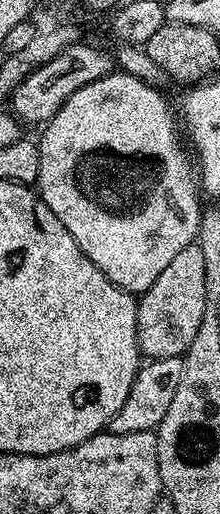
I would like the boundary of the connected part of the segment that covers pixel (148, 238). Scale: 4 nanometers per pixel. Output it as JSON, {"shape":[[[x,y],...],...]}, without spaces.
{"shape":[[[112,71],[104,79],[96,79],[96,83],[88,83],[88,87],[80,87],[80,91],[73,93],[60,107],[60,111],[56,111],[56,115],[51,121],[45,122],[44,128],[41,130],[41,132],[43,131],[42,141],[37,142],[40,155],[40,171],[36,182],[38,196],[52,211],[52,215],[56,215],[56,219],[60,219],[60,223],[64,223],[64,227],[68,227],[68,231],[72,235],[72,239],[76,239],[80,251],[84,251],[84,255],[88,255],[88,259],[92,259],[92,263],[96,263],[96,267],[100,267],[100,271],[104,271],[104,275],[108,279],[112,279],[112,283],[116,283],[116,287],[135,295],[146,293],[148,287],[152,287],[152,283],[156,283],[160,271],[164,271],[164,267],[168,267],[168,263],[172,263],[174,256],[179,251],[184,251],[184,247],[195,244],[200,215],[203,210],[203,206],[198,205],[198,185],[194,182],[194,169],[190,166],[185,151],[182,150],[182,141],[178,138],[178,129],[174,126],[170,105],[162,98],[162,92],[161,88],[149,85],[128,71]]]}

